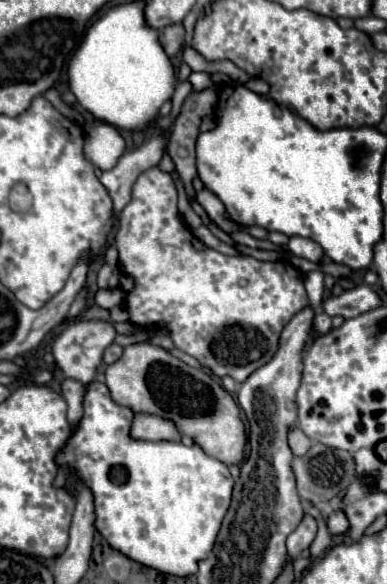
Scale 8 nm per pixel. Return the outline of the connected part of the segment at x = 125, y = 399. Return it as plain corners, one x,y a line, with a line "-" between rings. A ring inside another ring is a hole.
148,342
126,346
122,358
106,368
106,386
108,386
112,400
116,404
130,408
134,414
144,412
144,414
152,414
152,416
172,420
180,434
190,436
208,456
224,458
220,462
224,462
226,466
232,466
232,464
238,466
244,460
246,428
240,420
240,408
234,402
234,398
204,370
198,370
198,368
184,364
182,360
174,358
168,350
154,346
154,344
148,344

